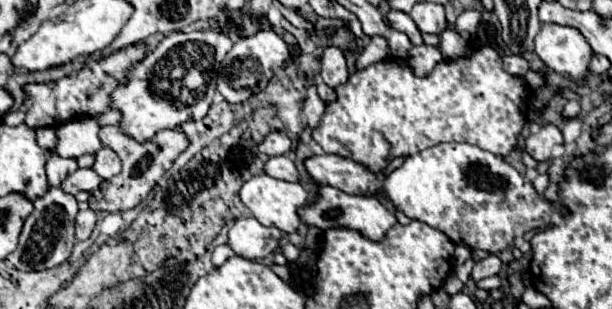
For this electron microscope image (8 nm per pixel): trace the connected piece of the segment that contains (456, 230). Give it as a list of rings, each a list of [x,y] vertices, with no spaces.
[[[439,144],[427,148],[405,158],[405,164],[389,176],[377,176],[337,154],[315,154],[305,158],[303,164],[315,184],[329,184],[347,194],[365,194],[383,188],[387,198],[409,218],[445,232],[455,244],[491,254],[513,246],[525,232],[547,226],[553,212],[565,214],[559,204],[551,204],[539,196],[531,182],[501,156],[471,144]]]

